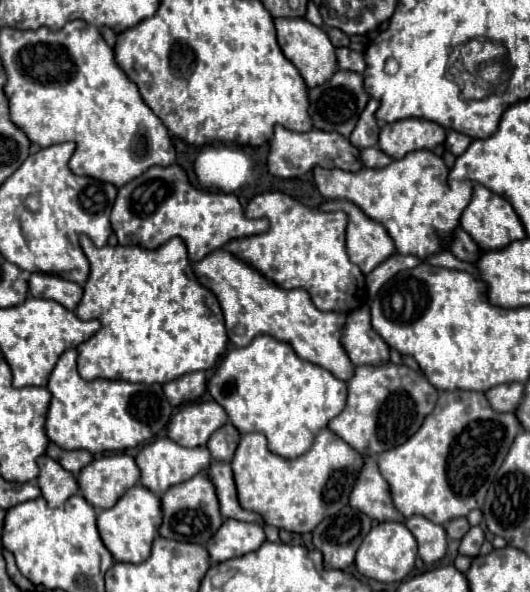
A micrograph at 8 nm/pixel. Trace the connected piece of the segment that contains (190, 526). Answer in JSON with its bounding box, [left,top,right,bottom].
[159,472,223,544]

